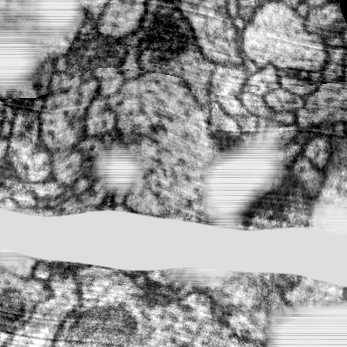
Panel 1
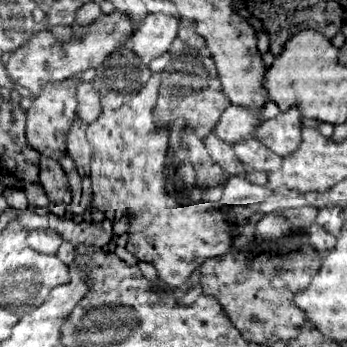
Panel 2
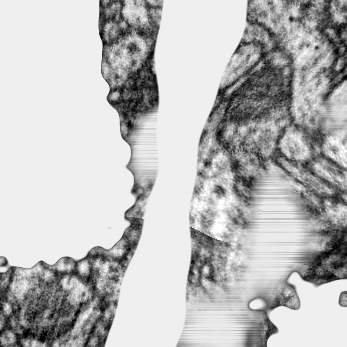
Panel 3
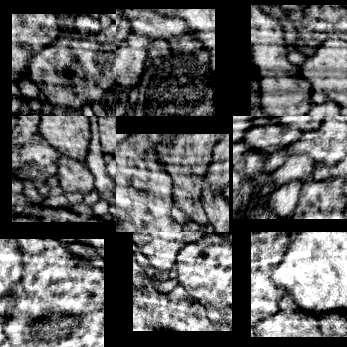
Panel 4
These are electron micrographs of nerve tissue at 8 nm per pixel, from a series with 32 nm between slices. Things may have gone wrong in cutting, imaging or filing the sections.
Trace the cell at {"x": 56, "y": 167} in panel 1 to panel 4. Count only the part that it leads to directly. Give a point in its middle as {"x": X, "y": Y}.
{"x": 76, "y": 177}

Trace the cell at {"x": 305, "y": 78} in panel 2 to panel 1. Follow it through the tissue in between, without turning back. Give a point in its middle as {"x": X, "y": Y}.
{"x": 279, "y": 39}

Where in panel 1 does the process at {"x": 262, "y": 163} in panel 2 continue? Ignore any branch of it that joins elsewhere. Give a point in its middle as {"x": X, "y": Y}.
{"x": 279, "y": 99}

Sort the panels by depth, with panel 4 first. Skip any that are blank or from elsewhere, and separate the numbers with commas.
4, 3, 2, 1

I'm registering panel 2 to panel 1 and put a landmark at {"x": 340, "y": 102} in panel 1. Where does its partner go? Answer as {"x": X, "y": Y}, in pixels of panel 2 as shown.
{"x": 318, "y": 166}

